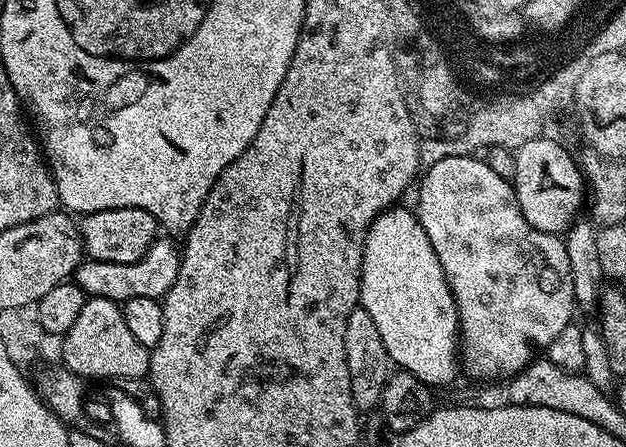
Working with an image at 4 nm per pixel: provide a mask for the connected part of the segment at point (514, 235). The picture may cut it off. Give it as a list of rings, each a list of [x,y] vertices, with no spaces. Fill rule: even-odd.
[[[462,155],[461,157],[445,157],[445,161],[437,161],[432,167],[426,168],[422,172],[421,178],[417,183],[417,191],[419,187],[419,207],[417,206],[417,214],[419,217],[419,223],[425,229],[425,233],[429,237],[429,245],[433,245],[433,253],[437,253],[437,261],[441,261],[441,269],[445,269],[445,277],[447,278],[447,284],[449,289],[453,293],[455,298],[455,304],[457,305],[457,313],[459,314],[459,330],[461,332],[461,367],[471,379],[500,379],[500,381],[506,381],[511,378],[512,375],[516,375],[518,371],[523,371],[528,365],[542,352],[548,348],[550,343],[555,337],[567,325],[573,322],[577,315],[577,308],[575,306],[575,294],[573,293],[573,273],[569,273],[569,253],[565,253],[565,245],[562,238],[558,235],[550,235],[545,233],[541,229],[537,229],[533,225],[529,225],[529,221],[525,221],[525,213],[521,213],[521,205],[517,201],[515,196],[515,189],[512,180],[501,177],[498,173],[493,173],[493,169],[489,169],[486,158],[476,157],[475,155]]]

